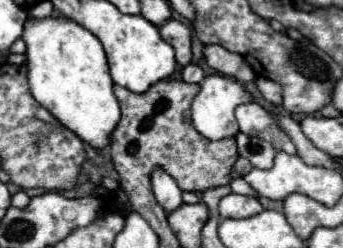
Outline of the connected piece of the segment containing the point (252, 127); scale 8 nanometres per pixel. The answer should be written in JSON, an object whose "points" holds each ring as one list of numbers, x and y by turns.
{"points":[[248,102,236,108,236,120,240,126,240,132,246,136,258,136,266,142,270,142,276,150,284,150,288,154,298,154,294,142,282,128,278,128,278,122,274,120,274,114,264,110,256,102]]}

